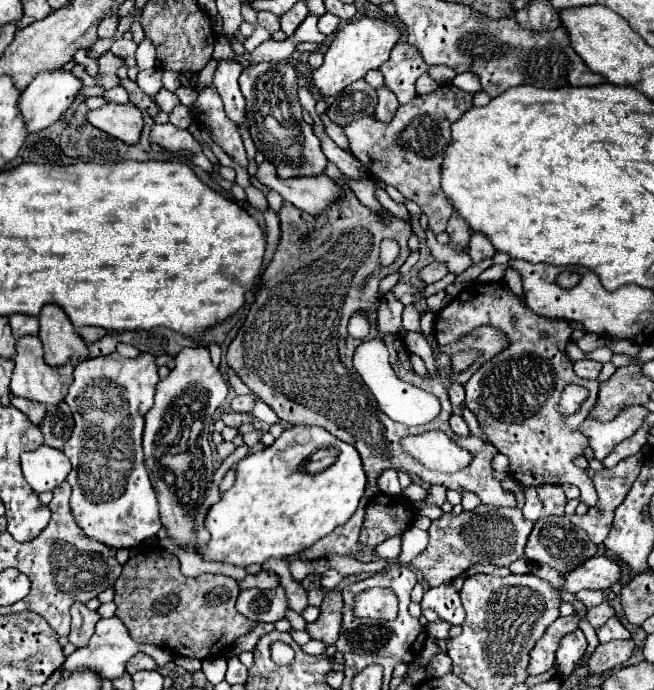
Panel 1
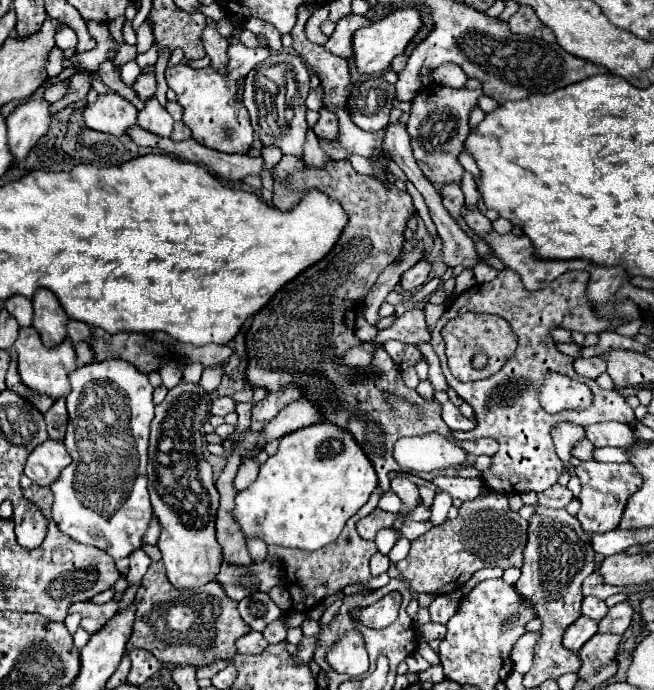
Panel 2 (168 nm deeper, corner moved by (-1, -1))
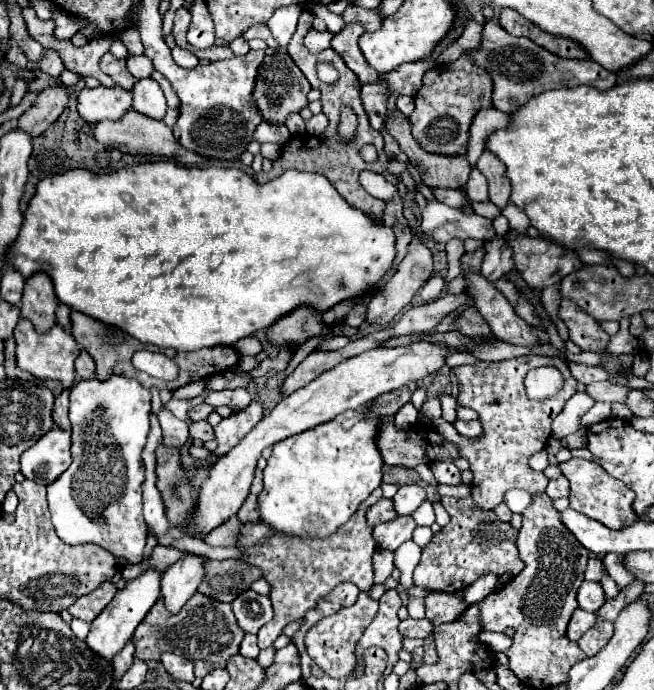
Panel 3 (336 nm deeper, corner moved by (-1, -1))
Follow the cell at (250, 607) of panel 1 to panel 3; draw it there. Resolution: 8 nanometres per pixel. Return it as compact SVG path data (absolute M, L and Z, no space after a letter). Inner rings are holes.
M252 589L240 593L232 601L232 611L236 615L238 625L246 633L258 633L258 629L262 625L266 625L274 615L268 595L260 595L260 593L252 591Z

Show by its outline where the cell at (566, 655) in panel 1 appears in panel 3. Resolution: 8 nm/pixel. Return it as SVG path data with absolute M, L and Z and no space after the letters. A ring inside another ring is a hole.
M576 609L570 623L568 623L568 639L570 641L578 641L596 621L596 615L594 613L588 613L588 611L582 611L582 609Z

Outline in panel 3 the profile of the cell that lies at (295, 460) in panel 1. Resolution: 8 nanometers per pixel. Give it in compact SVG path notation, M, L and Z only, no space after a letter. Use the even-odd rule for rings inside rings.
M356 409L276 443L264 469L264 491L258 495L260 519L288 535L332 535L382 483L384 461L376 447L378 431L380 417Z

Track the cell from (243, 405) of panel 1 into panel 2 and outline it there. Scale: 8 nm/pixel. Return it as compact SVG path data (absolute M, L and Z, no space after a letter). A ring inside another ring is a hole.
M216 397L212 401L212 407L210 407L212 415L222 415L226 417L228 413L234 413L236 411L236 401L232 397Z

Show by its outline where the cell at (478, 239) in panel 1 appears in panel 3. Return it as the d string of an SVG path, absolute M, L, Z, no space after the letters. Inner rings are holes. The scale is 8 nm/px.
M438 187L438 189L432 189L432 195L436 201L448 205L448 207L454 207L454 209L460 209L464 203L468 203L466 195L460 193L460 191L454 191L454 189L444 189L444 187Z

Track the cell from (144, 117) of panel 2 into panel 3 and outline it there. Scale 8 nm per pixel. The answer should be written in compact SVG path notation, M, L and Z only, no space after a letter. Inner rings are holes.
M138 79L132 87L132 99L132 107L142 115L148 115L152 119L164 119L166 99L160 85L154 79Z

